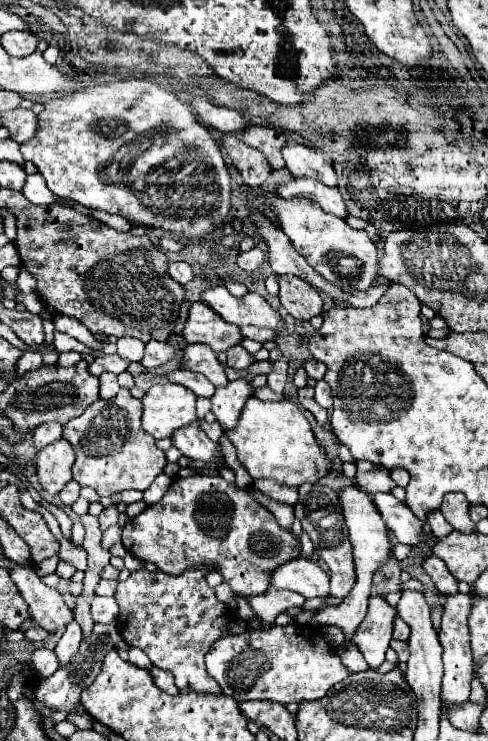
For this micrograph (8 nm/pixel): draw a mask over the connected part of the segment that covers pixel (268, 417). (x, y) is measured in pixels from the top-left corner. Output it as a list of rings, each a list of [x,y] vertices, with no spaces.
[[[250,397],[238,425],[232,431],[226,431],[226,435],[238,449],[238,459],[252,479],[276,479],[278,483],[300,487],[304,483],[318,483],[318,479],[328,475],[334,467],[334,457],[318,445],[308,419],[298,405],[288,399],[264,403]]]

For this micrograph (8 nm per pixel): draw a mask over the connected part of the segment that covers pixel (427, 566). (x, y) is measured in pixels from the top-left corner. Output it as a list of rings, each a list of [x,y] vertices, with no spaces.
[[[432,553],[426,555],[424,561],[422,561],[422,567],[424,567],[424,571],[432,577],[434,585],[436,585],[444,595],[458,591],[458,581],[450,575],[450,571],[446,569],[446,565],[444,565],[436,555],[432,555]]]

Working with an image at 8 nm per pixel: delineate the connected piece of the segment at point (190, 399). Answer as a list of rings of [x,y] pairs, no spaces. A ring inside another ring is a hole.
[[[180,385],[150,387],[142,405],[142,429],[154,439],[170,439],[176,429],[196,420],[196,395]]]

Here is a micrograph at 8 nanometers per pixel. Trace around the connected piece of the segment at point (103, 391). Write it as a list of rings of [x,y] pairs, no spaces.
[[[102,373],[100,375],[100,397],[102,399],[114,399],[118,389],[120,389],[120,385],[118,385],[116,375],[112,375],[112,373]]]

